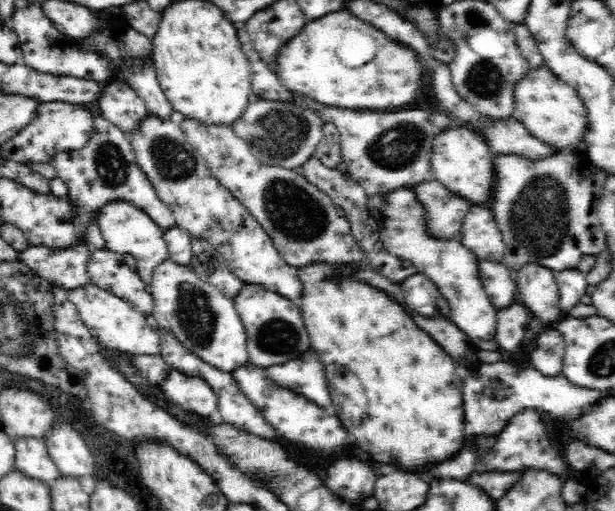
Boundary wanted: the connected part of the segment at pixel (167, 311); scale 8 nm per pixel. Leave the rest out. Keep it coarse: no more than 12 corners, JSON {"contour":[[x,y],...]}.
{"contour":[[167,258],[152,315],[205,363],[233,373],[248,337],[232,299]]}

